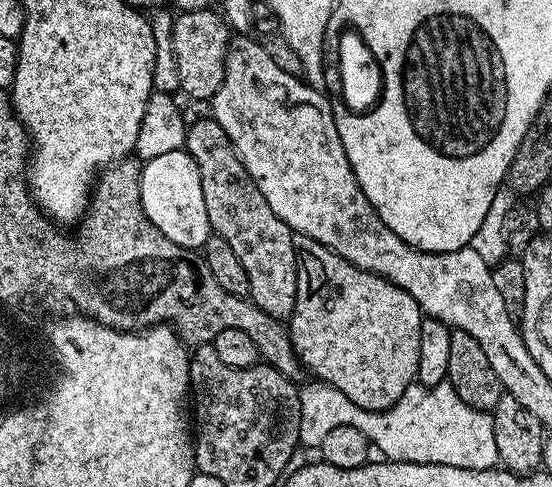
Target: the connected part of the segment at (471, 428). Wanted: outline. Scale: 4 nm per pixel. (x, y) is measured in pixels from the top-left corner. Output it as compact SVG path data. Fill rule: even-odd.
M311 381L300 387L300 442L306 448L319 449L326 433L338 429L341 425L350 425L368 438L369 444L381 451L385 460L393 463L429 463L430 465L450 465L471 471L493 470L499 464L498 447L495 444L493 419L489 412L474 409L458 397L458 393L447 381L433 387L424 387L414 382L398 397L394 405L385 411L362 409L354 405L346 393L334 389L329 383Z

